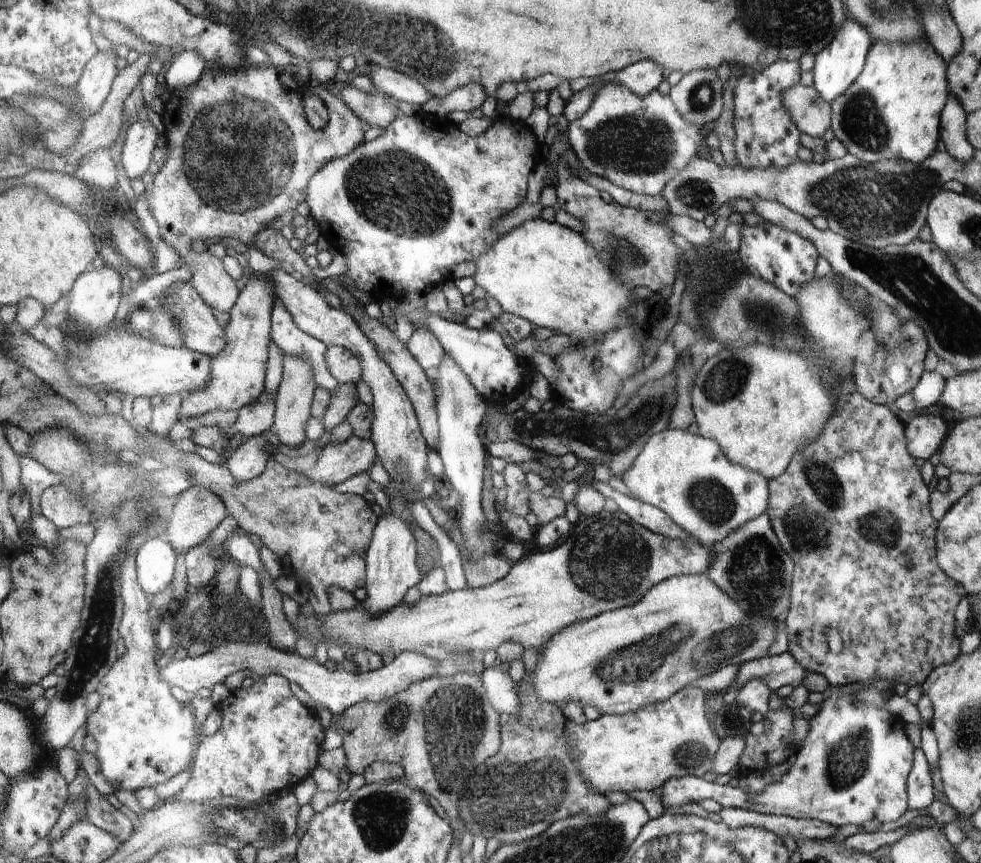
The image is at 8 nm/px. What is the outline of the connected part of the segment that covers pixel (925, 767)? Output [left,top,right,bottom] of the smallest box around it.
[908,748,936,810]

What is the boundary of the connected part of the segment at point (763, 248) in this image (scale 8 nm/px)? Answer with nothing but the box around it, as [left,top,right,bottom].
[738,221,818,297]

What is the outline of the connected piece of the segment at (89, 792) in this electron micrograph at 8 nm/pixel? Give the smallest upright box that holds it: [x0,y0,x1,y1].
[86,784,135,843]

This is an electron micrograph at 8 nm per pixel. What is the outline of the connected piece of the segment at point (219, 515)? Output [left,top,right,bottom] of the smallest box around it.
[168,485,232,552]

